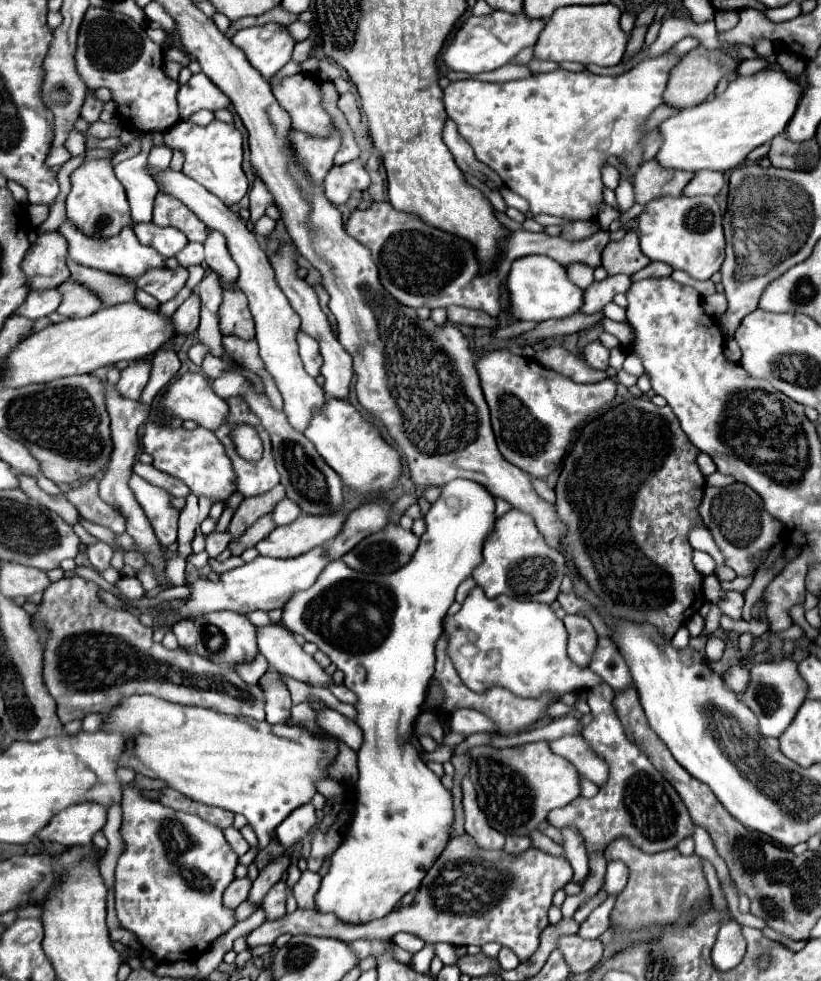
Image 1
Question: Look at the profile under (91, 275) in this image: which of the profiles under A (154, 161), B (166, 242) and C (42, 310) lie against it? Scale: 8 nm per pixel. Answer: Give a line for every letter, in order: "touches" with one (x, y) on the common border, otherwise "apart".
A: apart
B: apart
C: apart

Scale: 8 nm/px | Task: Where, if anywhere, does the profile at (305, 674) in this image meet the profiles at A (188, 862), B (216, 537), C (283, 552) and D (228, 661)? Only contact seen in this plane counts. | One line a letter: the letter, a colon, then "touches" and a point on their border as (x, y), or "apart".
A: apart
B: apart
C: apart
D: touches (256, 641)

